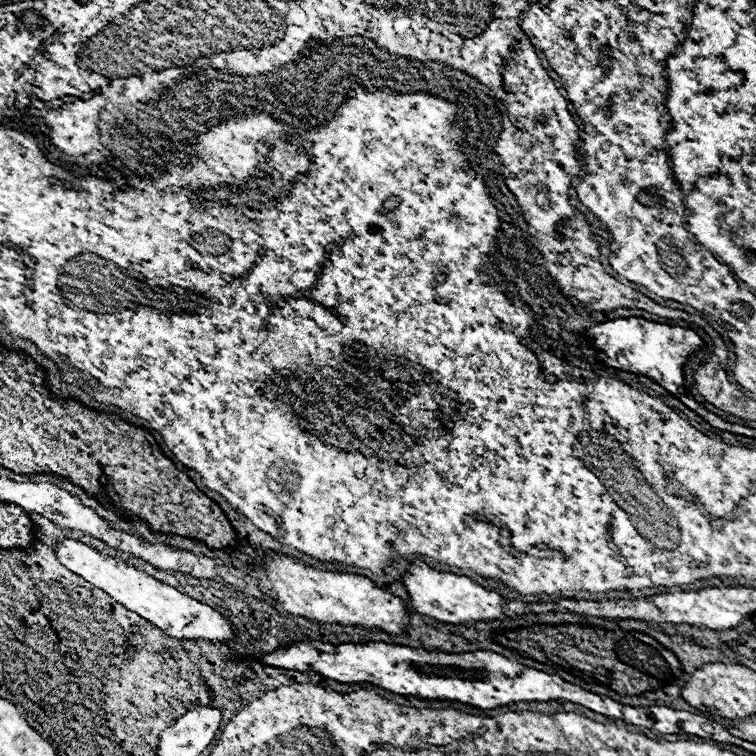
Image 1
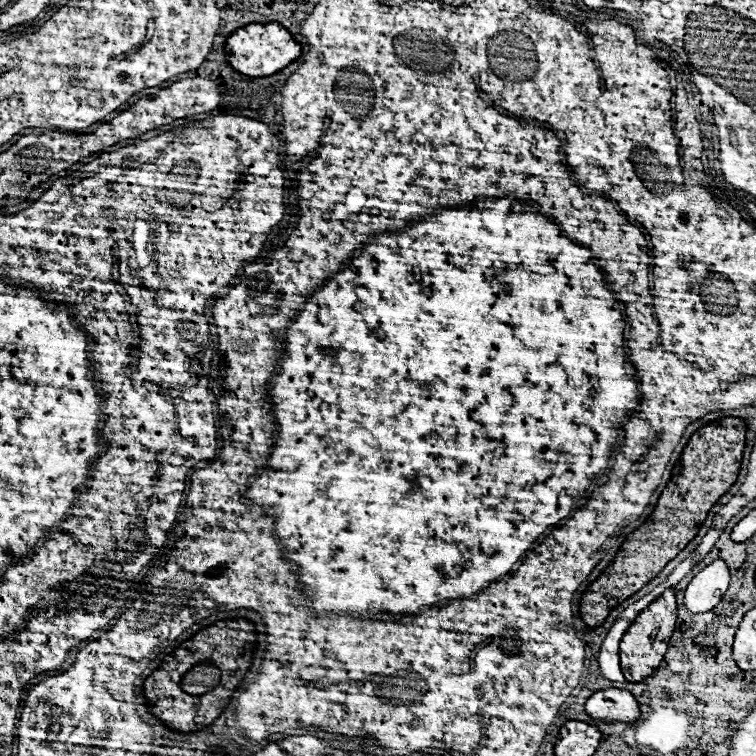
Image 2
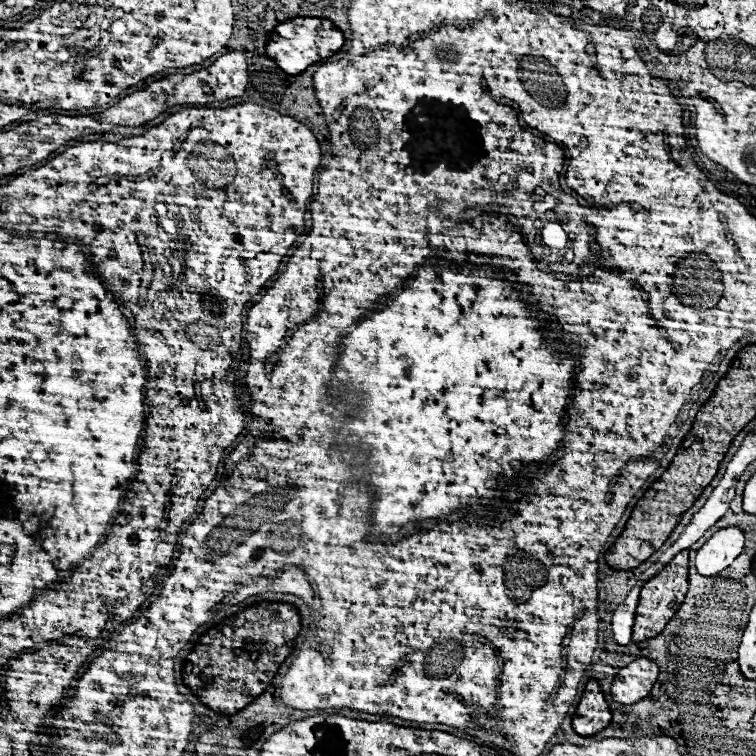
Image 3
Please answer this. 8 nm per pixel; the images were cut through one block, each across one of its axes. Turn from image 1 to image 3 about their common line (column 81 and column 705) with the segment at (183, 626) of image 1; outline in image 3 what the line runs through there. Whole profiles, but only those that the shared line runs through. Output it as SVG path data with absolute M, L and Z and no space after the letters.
M738 526L718 530L698 550L696 568L702 576L716 576L734 562L734 558L742 552L742 548L744 548L744 534Z

